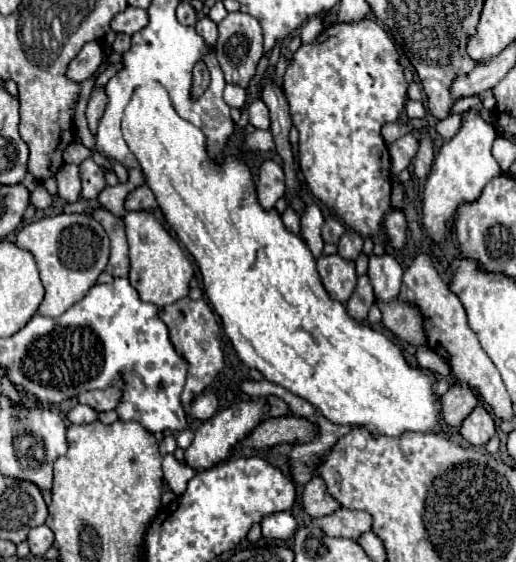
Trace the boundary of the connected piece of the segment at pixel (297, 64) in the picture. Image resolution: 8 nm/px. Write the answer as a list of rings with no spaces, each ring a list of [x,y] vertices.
[[[370,18],[352,24],[336,22],[324,28],[314,42],[302,44],[294,54],[290,54],[282,88],[290,106],[292,124],[300,132],[300,170],[312,196],[350,230],[356,230],[364,238],[374,236],[390,210],[392,196],[392,164],[380,130],[388,122],[398,122],[408,100],[404,64],[400,62],[394,42]]]

